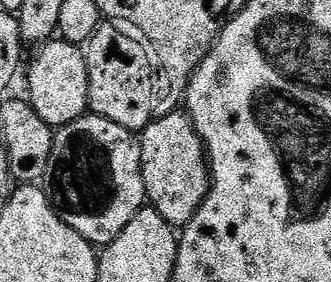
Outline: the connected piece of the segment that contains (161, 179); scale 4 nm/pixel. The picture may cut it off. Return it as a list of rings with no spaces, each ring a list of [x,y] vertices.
[[[185,112],[155,117],[154,121],[141,131],[142,179],[146,185],[149,205],[168,224],[185,228],[196,216],[210,192],[211,173],[202,137],[190,123]]]

